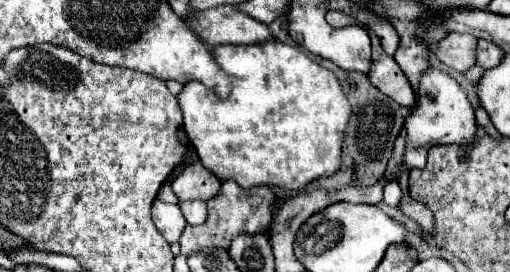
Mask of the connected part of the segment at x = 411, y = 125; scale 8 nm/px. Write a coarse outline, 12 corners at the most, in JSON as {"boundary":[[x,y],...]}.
{"boundary":[[441,70],[421,74],[405,166],[429,146],[471,144],[475,112]]}

